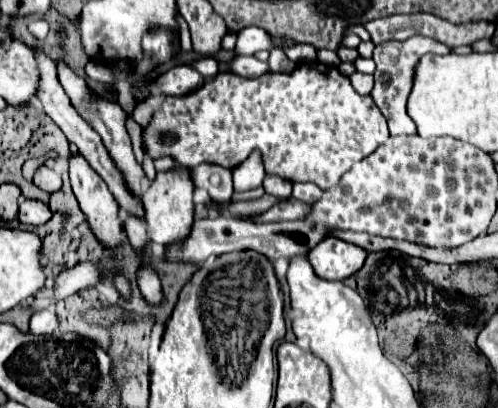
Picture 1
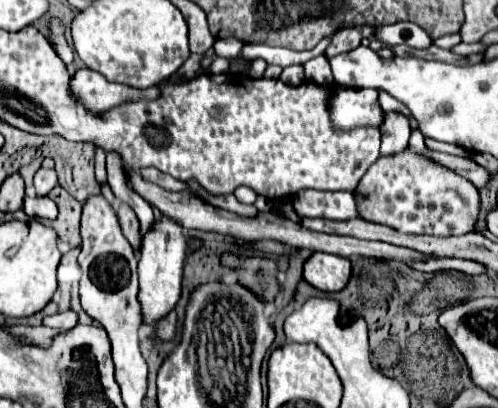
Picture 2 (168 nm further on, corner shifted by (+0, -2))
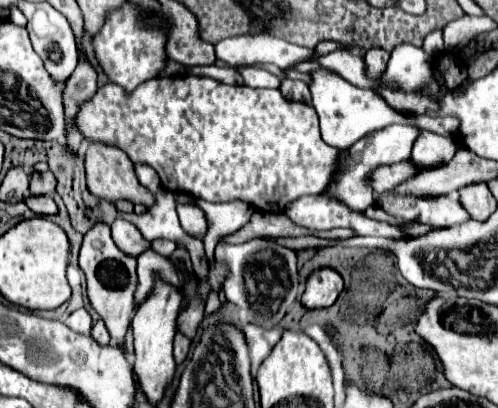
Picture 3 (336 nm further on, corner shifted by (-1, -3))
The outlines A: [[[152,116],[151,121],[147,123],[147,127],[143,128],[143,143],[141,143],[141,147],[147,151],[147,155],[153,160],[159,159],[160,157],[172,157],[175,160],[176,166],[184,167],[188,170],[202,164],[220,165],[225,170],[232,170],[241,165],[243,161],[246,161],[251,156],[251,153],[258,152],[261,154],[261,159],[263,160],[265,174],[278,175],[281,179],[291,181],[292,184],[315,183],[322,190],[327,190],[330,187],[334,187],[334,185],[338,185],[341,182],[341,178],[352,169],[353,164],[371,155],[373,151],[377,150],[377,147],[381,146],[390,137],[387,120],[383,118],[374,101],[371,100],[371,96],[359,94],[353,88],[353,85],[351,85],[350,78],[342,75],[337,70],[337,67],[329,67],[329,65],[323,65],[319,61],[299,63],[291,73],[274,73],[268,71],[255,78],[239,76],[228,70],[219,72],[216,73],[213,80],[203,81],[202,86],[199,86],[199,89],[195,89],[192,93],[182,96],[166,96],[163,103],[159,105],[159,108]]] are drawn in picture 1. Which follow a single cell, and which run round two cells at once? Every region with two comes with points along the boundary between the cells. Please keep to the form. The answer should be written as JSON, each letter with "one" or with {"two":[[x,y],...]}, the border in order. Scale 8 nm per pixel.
{"A":"one"}

